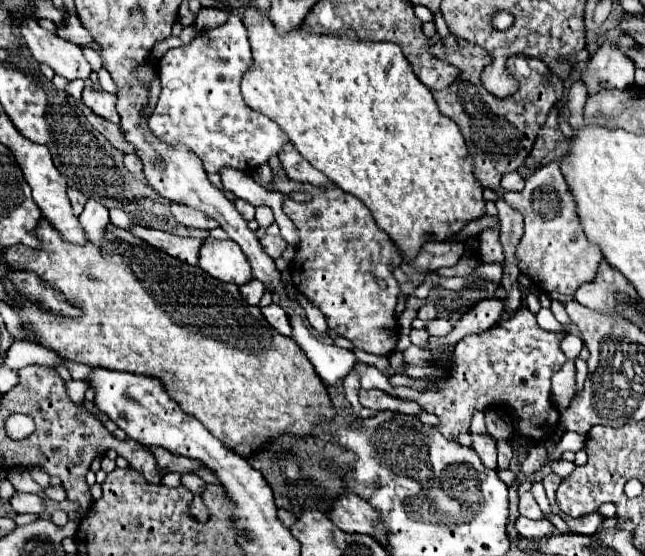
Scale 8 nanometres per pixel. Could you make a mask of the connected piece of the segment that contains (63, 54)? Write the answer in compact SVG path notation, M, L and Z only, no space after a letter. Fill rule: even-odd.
M24 19L20 29L26 45L30 47L32 57L38 63L50 65L56 75L62 75L66 79L86 81L90 77L90 63L84 59L78 45L42 29L36 19Z

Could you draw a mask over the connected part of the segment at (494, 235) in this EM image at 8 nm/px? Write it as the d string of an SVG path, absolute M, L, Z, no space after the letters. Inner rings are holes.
M500 225L484 229L480 235L480 253L484 253L484 263L504 263L504 249L500 243Z

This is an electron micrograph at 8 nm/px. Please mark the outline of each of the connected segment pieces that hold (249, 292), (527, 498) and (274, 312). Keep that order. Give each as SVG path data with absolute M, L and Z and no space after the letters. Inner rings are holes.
M252 279L250 283L246 283L246 285L240 287L240 293L242 293L242 297L244 297L250 305L258 305L258 301L262 299L262 295L266 293L266 287L264 287L260 281Z
M530 491L520 495L520 515L530 517L530 519L542 519L544 517L542 509L538 507L538 503L536 503L536 499L534 499L534 495Z
M272 303L270 307L262 309L262 313L264 313L266 321L268 321L278 333L282 333L282 335L290 335L290 323L288 323L288 315L286 315L284 307Z

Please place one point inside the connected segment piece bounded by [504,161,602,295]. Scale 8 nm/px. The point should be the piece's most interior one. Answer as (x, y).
(554, 251)

